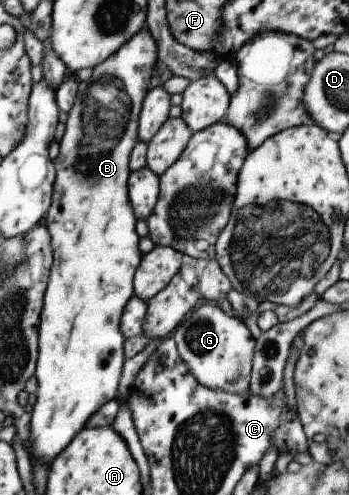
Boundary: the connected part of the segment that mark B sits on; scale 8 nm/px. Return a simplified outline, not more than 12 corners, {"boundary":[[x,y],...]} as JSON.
{"boundary":[[147,25],[79,83],[46,212],[32,458],[115,399]]}

